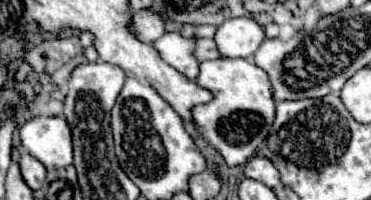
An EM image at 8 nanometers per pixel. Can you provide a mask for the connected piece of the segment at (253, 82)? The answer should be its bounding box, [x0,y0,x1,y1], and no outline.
[193,57,275,165]

